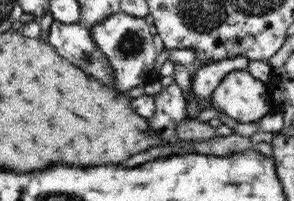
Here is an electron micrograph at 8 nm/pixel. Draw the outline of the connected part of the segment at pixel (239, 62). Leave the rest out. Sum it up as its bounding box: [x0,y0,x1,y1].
[186,56,249,119]

